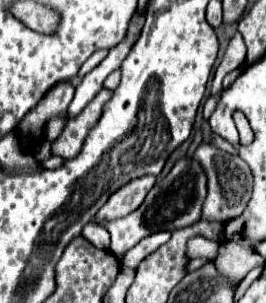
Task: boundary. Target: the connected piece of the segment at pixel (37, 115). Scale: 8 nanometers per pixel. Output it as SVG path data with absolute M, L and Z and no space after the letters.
M63 81L57 87L53 87L39 101L39 105L17 127L17 131L19 131L17 135L19 135L19 139L23 143L23 147L25 147L25 143L27 143L27 149L33 147L33 143L29 139L31 131L43 131L43 125L45 125L47 119L51 119L55 115L63 115L67 111L67 107L69 107L69 103L73 99L73 91L75 91L75 87L71 83L67 83L67 81Z

